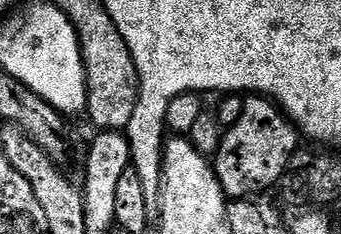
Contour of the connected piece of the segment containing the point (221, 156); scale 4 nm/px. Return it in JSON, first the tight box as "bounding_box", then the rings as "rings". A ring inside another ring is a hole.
{"bounding_box":[215,97,299,200],"rings":[[[249,97],[246,99],[249,100],[246,101],[245,108],[241,111],[241,116],[234,121],[233,127],[231,123],[231,126],[226,130],[215,156],[217,175],[225,189],[226,196],[230,200],[251,199],[260,196],[262,193],[269,193],[265,191],[271,190],[284,175],[286,178],[289,163],[299,151],[299,147],[297,147],[298,128],[276,102],[266,101],[261,97]]]}

